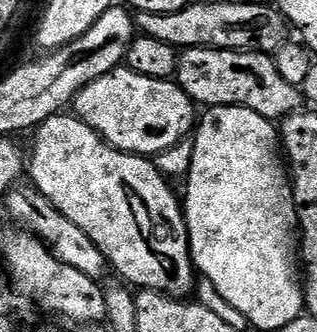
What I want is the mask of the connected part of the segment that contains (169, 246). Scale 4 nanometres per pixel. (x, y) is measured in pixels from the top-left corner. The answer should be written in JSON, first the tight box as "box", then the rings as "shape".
{"box":[29,113,197,297],"shape":[[[71,113],[49,117],[34,135],[35,144],[31,151],[29,147],[30,182],[99,247],[110,270],[123,278],[120,280],[135,289],[161,291],[176,297],[190,296],[190,291],[192,294],[196,290],[197,272],[195,264],[191,262],[184,204],[167,184],[170,183],[168,176],[160,172],[150,158],[110,147],[92,127]]]}

